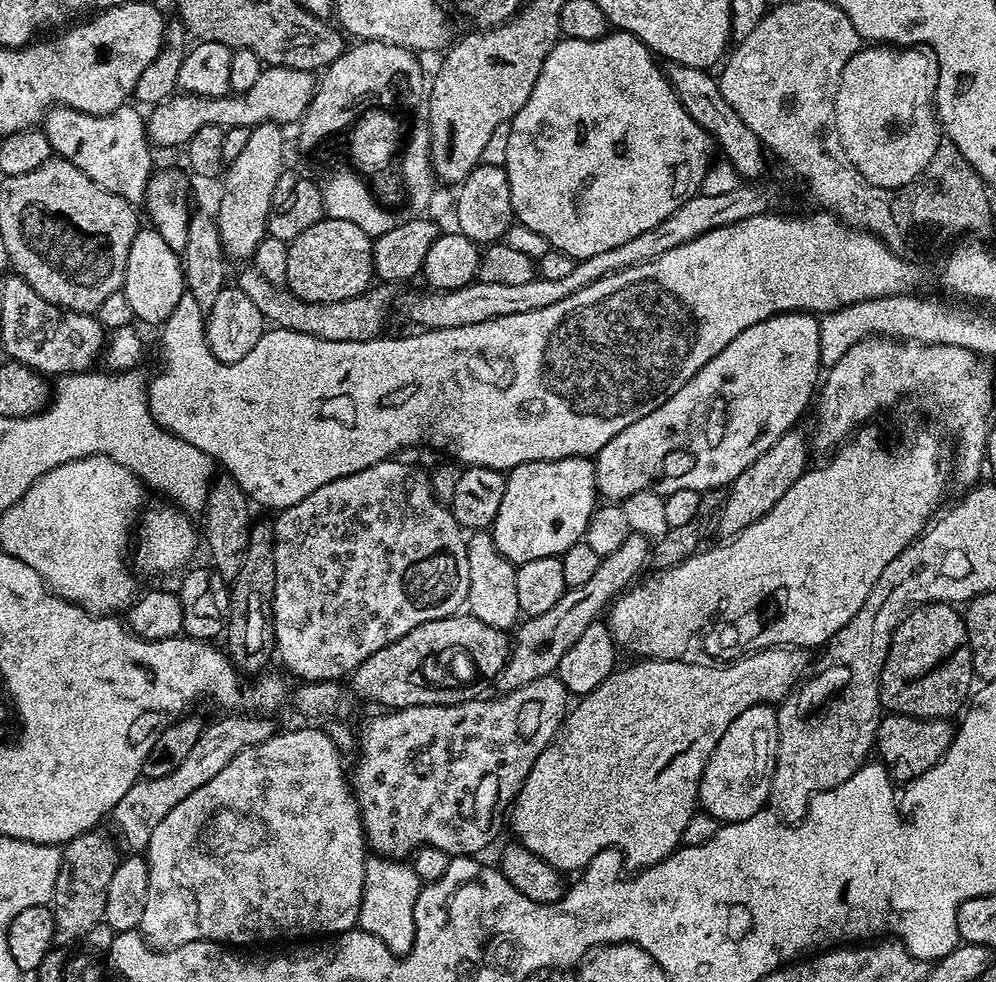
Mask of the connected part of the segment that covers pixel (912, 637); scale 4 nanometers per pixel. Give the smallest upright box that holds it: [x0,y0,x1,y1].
[880,604,973,720]

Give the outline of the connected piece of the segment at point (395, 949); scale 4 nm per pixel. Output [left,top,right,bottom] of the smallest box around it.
[359,855,422,958]

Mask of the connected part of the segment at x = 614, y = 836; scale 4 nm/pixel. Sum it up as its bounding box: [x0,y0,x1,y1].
[510,646,806,874]

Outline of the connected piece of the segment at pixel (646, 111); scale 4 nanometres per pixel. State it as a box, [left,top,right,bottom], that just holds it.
[503,30,714,261]

